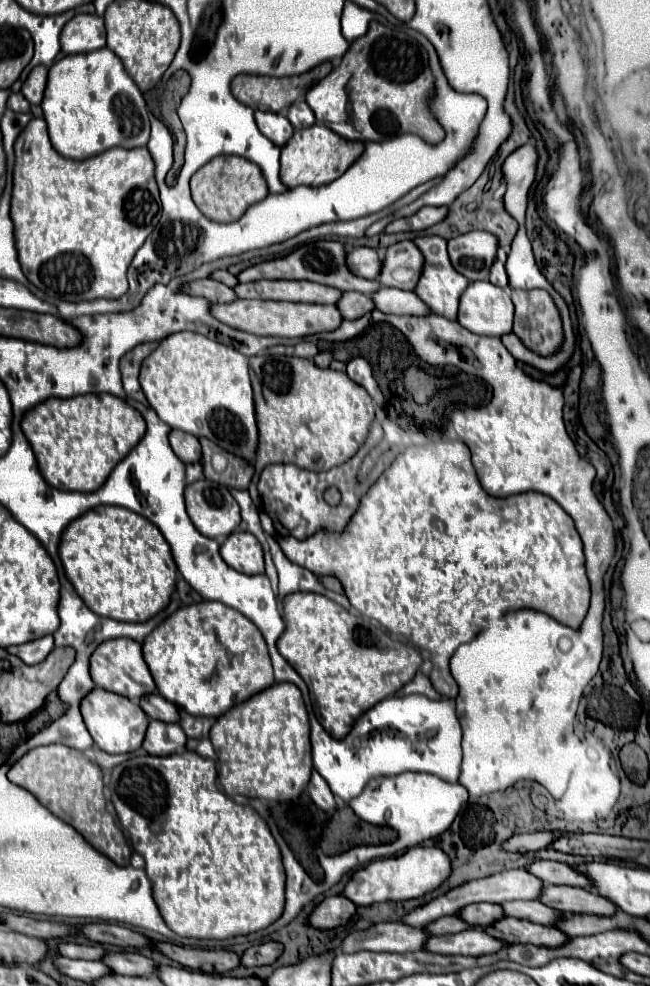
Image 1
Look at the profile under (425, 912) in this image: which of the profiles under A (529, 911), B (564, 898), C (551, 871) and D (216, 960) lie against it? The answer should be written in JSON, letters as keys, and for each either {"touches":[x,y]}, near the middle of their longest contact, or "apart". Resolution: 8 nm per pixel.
{"A":{"touches":[517,899]},"B":{"touches":[540,891]},"C":{"touches":[534,876]},"D":"apart"}

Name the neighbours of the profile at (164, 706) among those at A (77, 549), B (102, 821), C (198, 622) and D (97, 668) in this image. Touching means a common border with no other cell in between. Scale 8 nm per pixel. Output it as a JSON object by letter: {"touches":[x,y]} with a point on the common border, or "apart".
{"A":"apart","B":"apart","C":{"touches":[167,700]},"D":{"touches":[145,694]}}

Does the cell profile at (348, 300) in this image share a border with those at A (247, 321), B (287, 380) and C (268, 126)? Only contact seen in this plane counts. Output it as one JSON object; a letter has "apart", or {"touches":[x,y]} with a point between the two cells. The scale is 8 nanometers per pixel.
{"A":{"touches":[338,312]},"B":"apart","C":"apart"}

